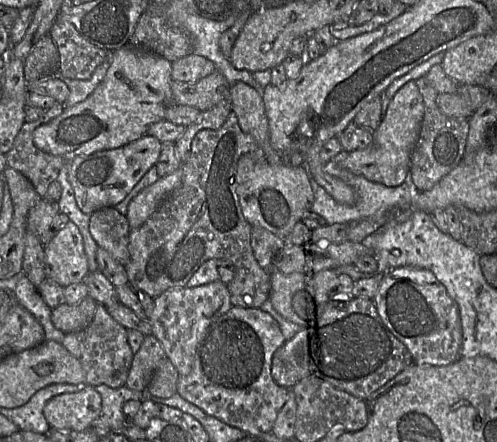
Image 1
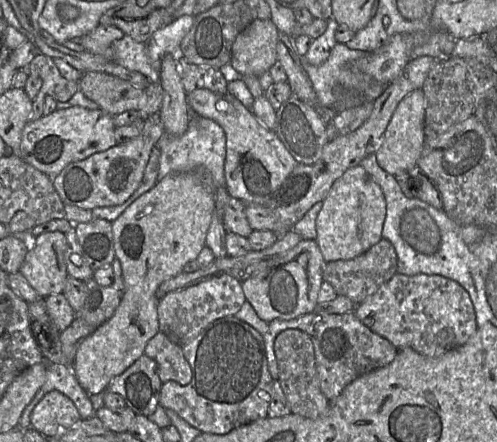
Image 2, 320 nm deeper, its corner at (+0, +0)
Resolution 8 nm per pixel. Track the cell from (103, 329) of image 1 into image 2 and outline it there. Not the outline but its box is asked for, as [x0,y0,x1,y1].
[106,355,162,417]

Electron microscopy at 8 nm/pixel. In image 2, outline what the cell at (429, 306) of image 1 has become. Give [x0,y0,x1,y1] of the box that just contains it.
[353,274,477,358]

